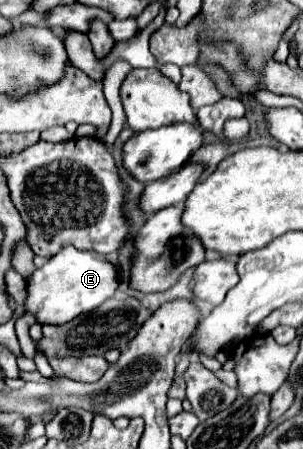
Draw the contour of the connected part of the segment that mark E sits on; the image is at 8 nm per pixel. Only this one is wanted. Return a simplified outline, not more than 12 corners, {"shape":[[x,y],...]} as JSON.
{"shape":[[63,248],[27,280],[41,324],[95,310],[119,286],[91,250]]}

